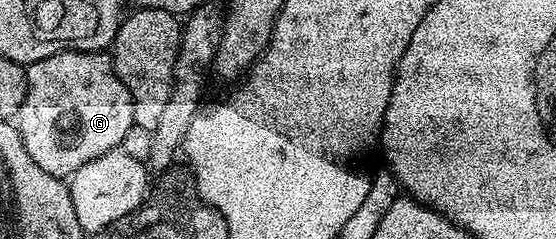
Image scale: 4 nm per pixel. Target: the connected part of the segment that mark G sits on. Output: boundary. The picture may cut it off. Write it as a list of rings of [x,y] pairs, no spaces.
[[[61,50],[26,66],[26,95],[24,104],[18,109],[16,125],[24,140],[24,148],[28,148],[32,160],[36,160],[44,172],[52,172],[52,176],[63,180],[69,179],[84,164],[88,164],[88,160],[96,160],[96,156],[104,156],[104,152],[119,149],[133,124],[134,101],[120,76],[116,76],[109,53]]]

